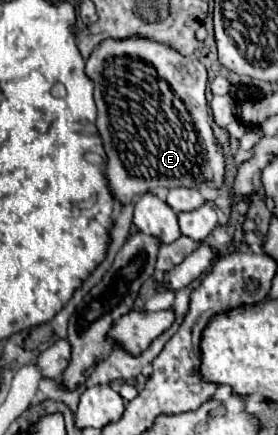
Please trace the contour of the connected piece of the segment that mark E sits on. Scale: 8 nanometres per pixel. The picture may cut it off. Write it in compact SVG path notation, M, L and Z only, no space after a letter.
M105 39L85 61L85 75L95 83L97 131L107 153L105 177L113 197L127 205L137 195L145 195L157 187L195 187L221 189L225 183L227 157L221 153L217 137L209 123L209 103L205 97L209 75L201 61L185 57L175 47L145 39Z

